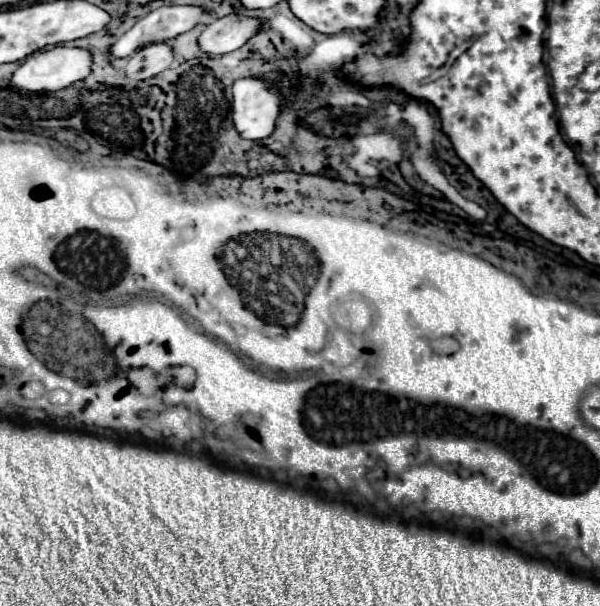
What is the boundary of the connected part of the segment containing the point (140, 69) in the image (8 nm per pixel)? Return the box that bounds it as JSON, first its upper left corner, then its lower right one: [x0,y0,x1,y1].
[125,43,173,79]

